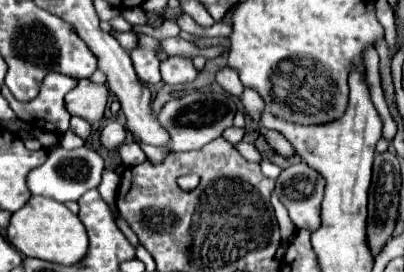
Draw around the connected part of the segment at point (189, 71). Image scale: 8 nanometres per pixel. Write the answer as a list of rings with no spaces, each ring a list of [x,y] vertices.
[[[168,55],[166,61],[160,65],[162,81],[168,85],[180,85],[180,83],[192,83],[198,75],[192,59],[180,59],[180,55]]]

